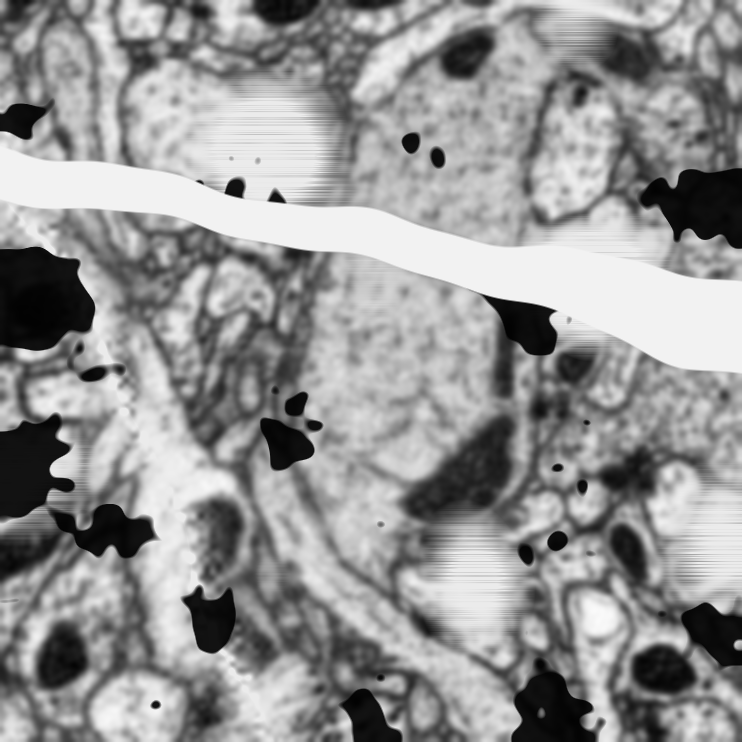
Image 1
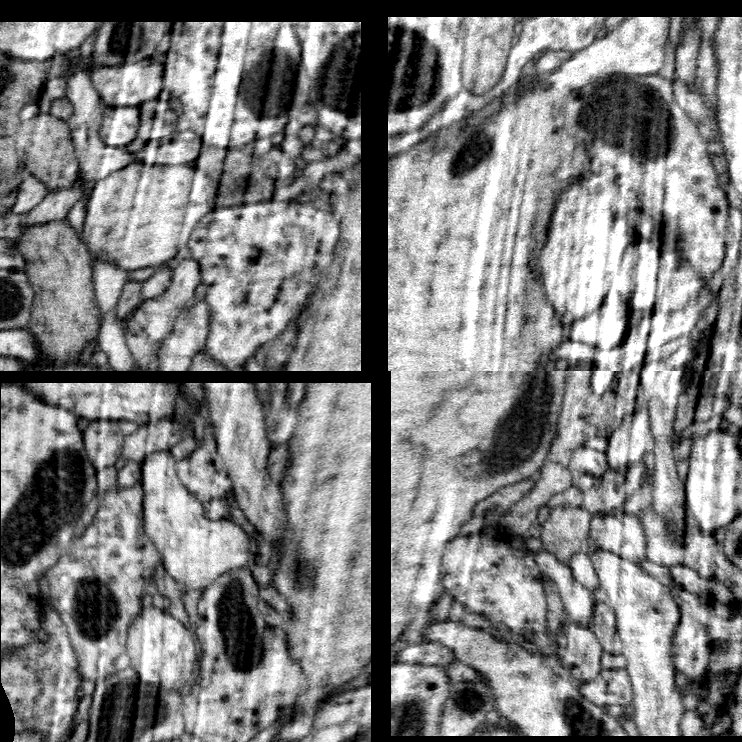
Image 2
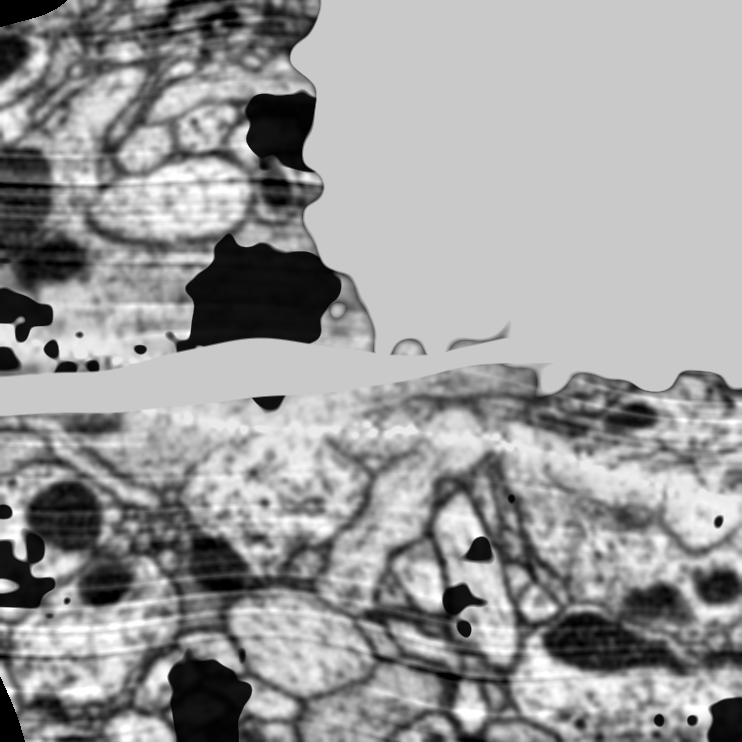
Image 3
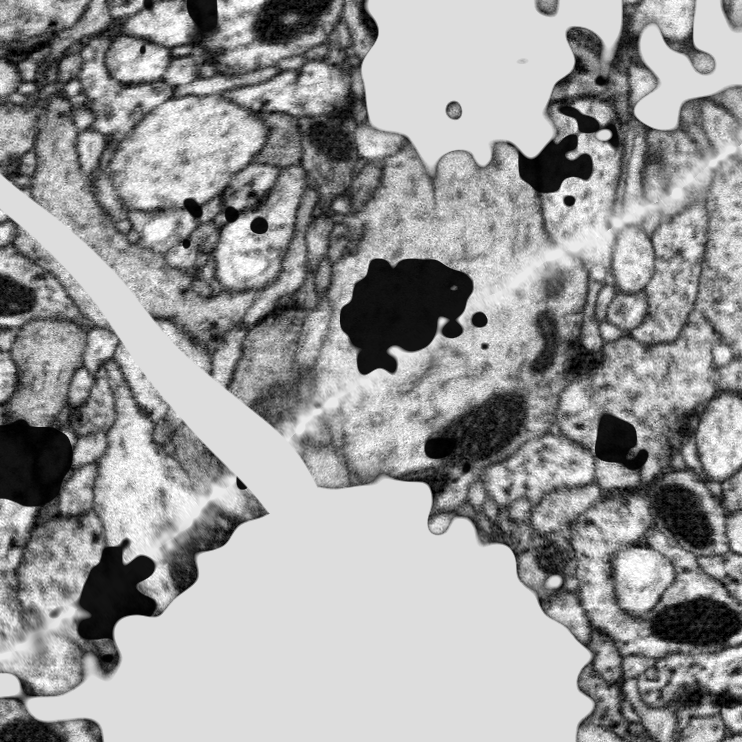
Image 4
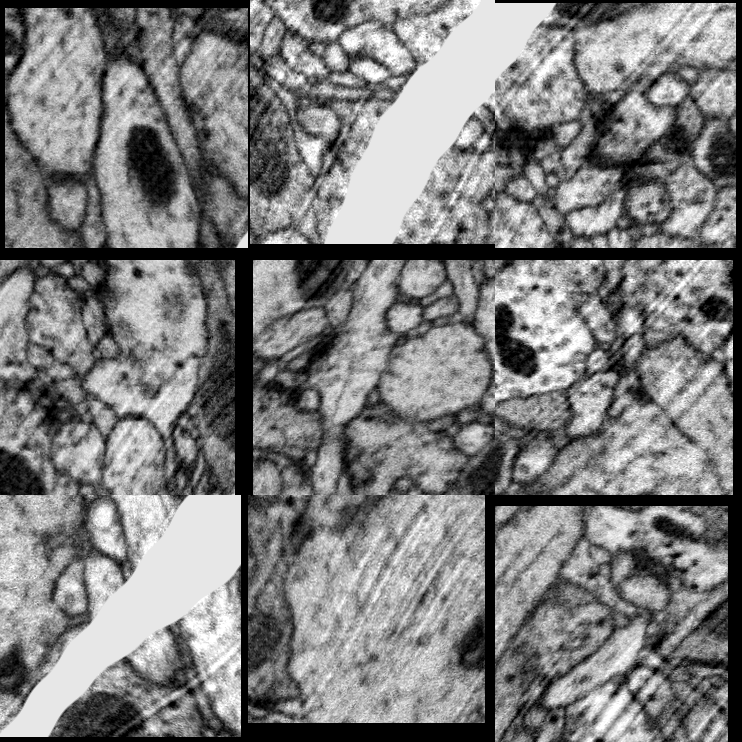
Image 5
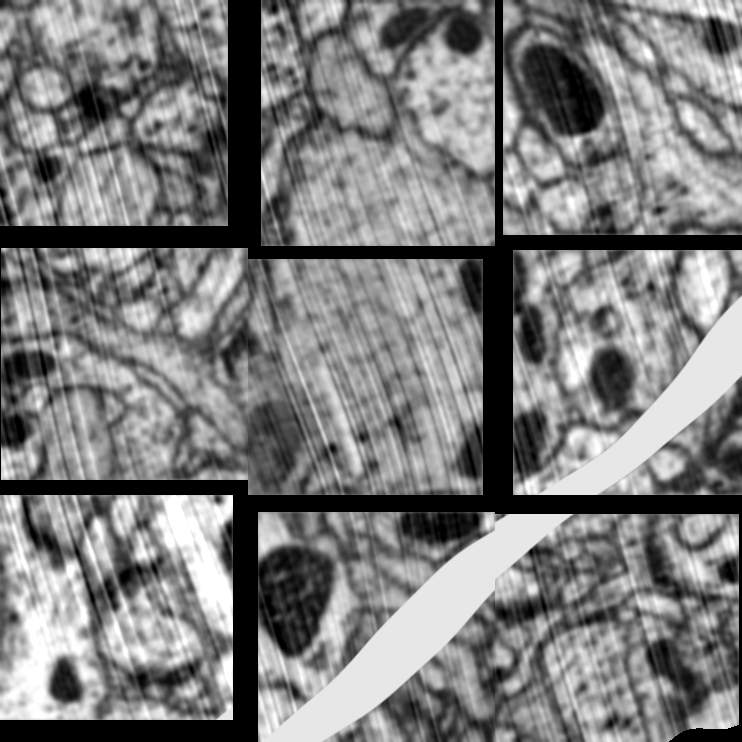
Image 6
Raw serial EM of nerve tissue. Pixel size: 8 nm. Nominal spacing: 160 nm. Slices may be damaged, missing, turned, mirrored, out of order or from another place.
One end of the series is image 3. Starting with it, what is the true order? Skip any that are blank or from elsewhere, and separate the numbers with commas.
3, 2, 1, 4, 6, 5

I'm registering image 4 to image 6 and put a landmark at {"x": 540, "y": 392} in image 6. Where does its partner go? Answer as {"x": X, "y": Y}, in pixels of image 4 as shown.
{"x": 531, "y": 405}

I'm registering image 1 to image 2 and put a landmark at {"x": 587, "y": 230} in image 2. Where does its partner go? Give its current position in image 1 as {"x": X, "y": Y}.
{"x": 576, "y": 159}

